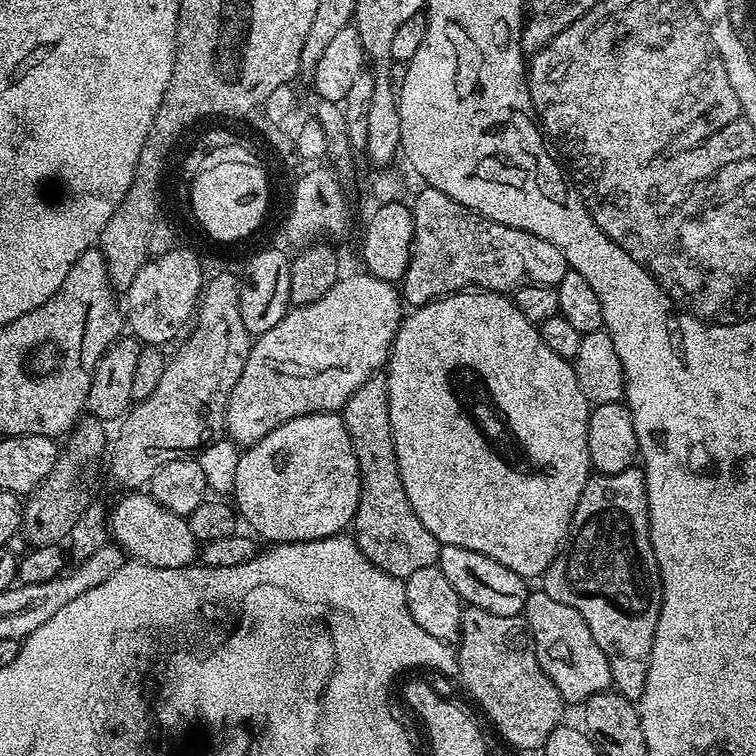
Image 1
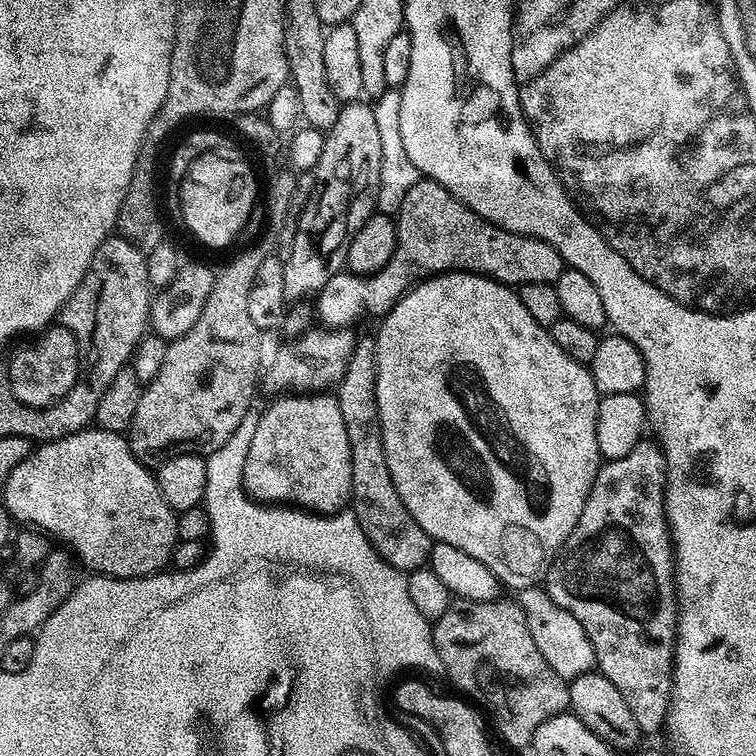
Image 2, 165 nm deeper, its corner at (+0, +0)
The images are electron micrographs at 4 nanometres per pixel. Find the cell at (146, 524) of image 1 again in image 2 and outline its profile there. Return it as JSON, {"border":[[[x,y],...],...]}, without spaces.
{"border":[[[89,426],[83,432],[75,432],[66,438],[33,447],[28,457],[14,466],[10,478],[6,478],[2,496],[2,507],[17,525],[31,526],[47,534],[53,541],[61,540],[64,543],[61,545],[81,565],[84,563],[92,574],[111,576],[116,580],[151,576],[171,561],[172,552],[178,543],[177,513],[162,498],[149,465],[132,453],[127,435],[107,432],[99,426]]]}

